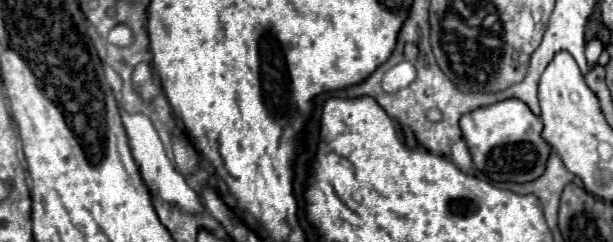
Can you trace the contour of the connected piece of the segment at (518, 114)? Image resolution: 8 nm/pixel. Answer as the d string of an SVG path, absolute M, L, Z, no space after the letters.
M518 98L502 100L490 106L476 108L460 118L462 138L468 144L474 166L496 182L526 182L534 180L546 168L548 144L542 140L542 120Z

